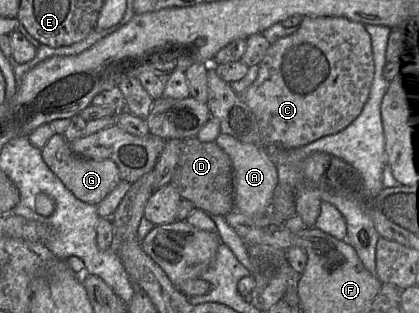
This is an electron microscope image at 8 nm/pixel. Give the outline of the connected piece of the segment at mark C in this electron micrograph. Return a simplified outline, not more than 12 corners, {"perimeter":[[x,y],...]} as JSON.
{"perimeter":[[307,16],[270,44],[240,97],[266,147],[351,124],[368,99],[371,38]]}

